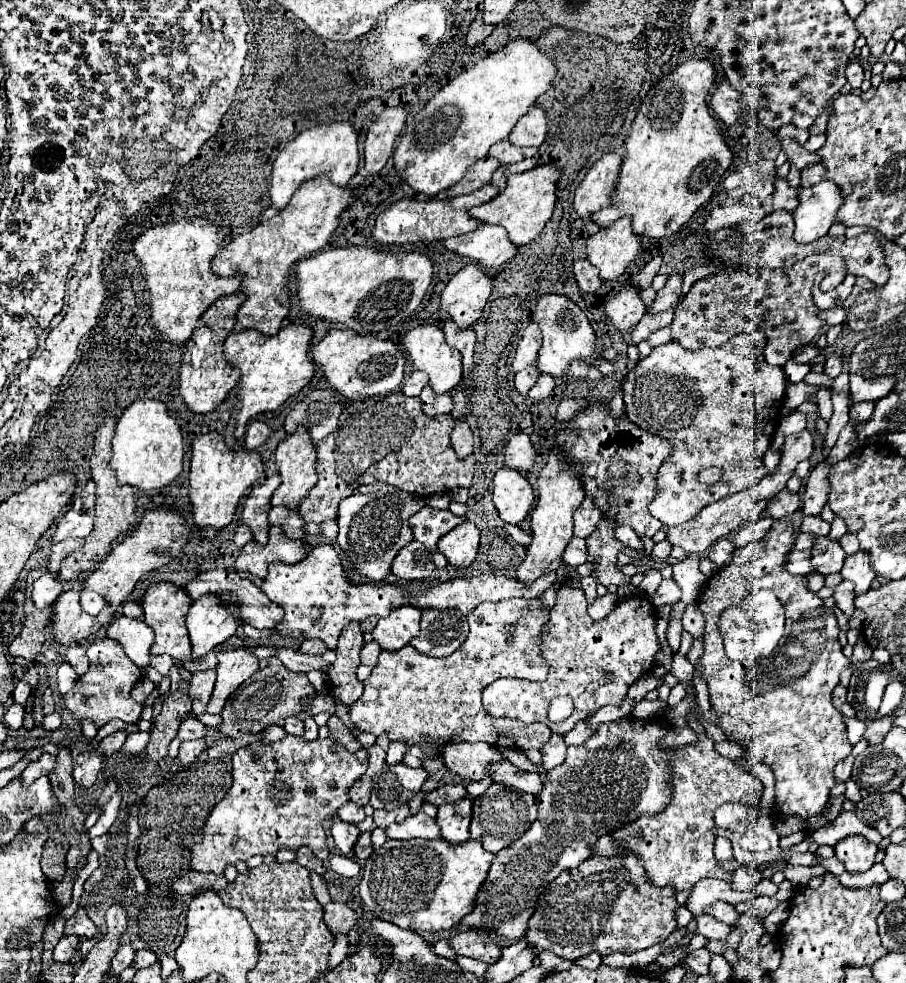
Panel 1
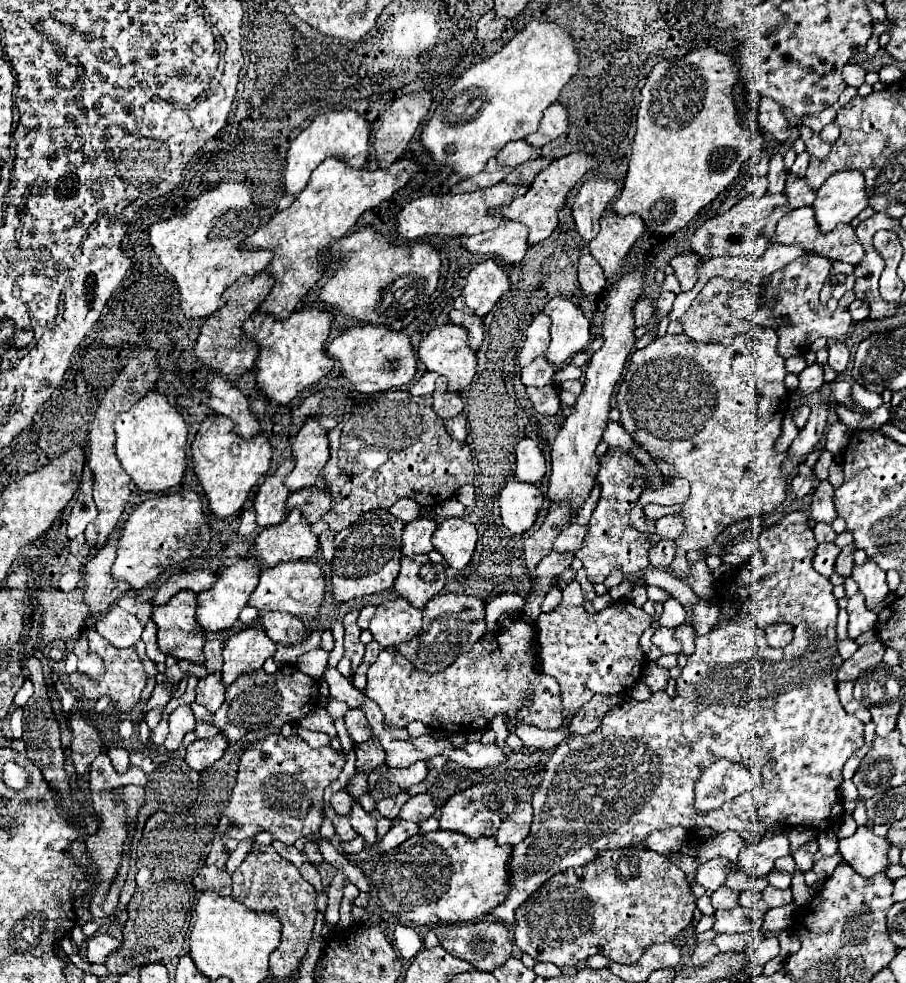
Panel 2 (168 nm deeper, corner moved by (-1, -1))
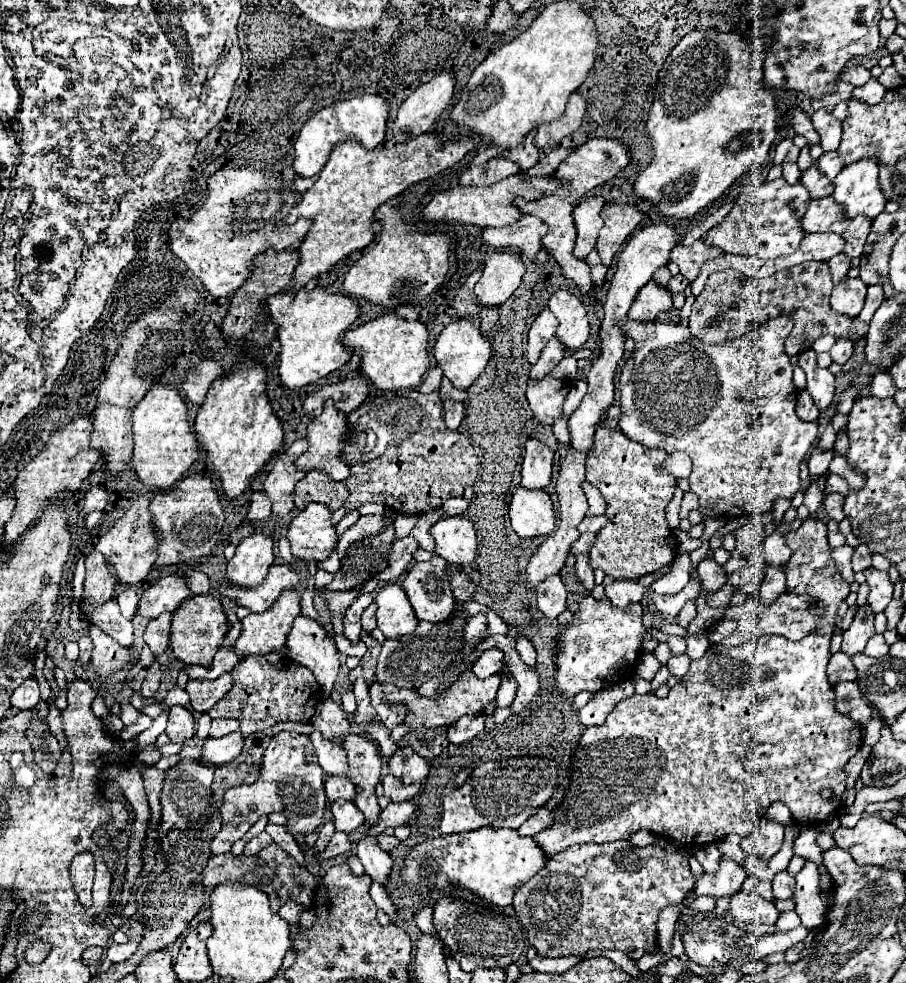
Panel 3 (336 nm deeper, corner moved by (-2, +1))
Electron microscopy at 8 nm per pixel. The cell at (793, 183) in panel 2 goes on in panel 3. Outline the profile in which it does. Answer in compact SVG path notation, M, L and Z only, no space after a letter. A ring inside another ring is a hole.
M814 165L810 169L806 169L806 171L802 171L800 183L808 189L810 199L820 199L820 197L832 195L832 181L828 183L828 179Z

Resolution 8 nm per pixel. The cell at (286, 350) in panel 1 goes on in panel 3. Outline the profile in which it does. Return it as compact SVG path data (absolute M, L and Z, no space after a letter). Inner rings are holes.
M300 289L294 297L288 293L278 293L276 297L268 299L268 313L278 325L278 373L284 387L300 389L318 381L330 371L340 369L350 359L350 351L342 345L342 333L358 317L358 303L352 297L328 293L324 289Z

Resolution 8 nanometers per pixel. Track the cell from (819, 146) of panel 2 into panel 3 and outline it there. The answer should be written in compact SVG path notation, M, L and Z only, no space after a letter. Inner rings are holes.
M818 109L812 115L812 125L820 135L820 147L824 151L834 151L840 145L840 135L842 135L842 125L838 119L834 119L830 113L824 109Z

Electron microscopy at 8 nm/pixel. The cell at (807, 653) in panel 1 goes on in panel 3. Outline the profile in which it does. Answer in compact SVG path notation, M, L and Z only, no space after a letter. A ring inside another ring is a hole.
M808 517L798 529L792 529L788 533L784 533L784 541L786 545L792 549L792 557L784 563L784 573L786 573L786 591L794 593L794 595L808 595L810 599L814 597L814 607L820 611L818 619L816 619L816 629L810 635L800 639L796 643L784 643L782 636L764 635L760 639L742 643L738 647L724 647L724 645L712 645L704 657L694 659L690 663L688 673L680 679L678 685L674 685L668 693L668 697L658 699L656 695L630 695L626 699L622 699L614 711L606 717L604 725L600 727L586 727L584 733L580 735L580 743L574 749L572 755L572 763L570 763L570 781L568 781L568 791L566 797L562 799L562 803L552 811L554 813L554 823L550 827L546 827L544 831L536 833L532 839L538 843L538 847L544 851L544 855L550 859L552 855L568 849L570 845L582 845L582 843L608 843L608 841L618 841L618 839L630 839L632 833L646 829L650 833L656 835L664 835L672 841L676 841L678 845L686 845L686 847L696 847L696 845L708 845L708 843L716 843L718 839L736 833L742 839L748 837L750 833L754 833L758 829L760 817L766 813L768 805L774 801L782 801L786 803L786 807L792 813L792 819L800 825L820 825L824 821L828 821L828 817L832 817L834 813L838 813L838 809L842 807L842 793L846 791L846 775L844 775L844 765L846 761L858 751L858 739L860 739L860 725L856 725L848 715L842 715L836 711L836 695L834 695L834 687L828 683L828 675L826 675L826 665L830 661L830 639L834 635L834 617L836 611L840 607L840 603L848 597L850 593L850 585L836 573L836 567L832 565L830 559L830 551L832 547L828 545L826 539L826 525L820 519ZM830 787L832 789L832 799L824 799L822 797L822 789Z

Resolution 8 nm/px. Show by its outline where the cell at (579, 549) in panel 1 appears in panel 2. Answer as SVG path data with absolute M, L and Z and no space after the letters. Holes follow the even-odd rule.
M571 523L571 525L563 527L559 537L555 539L555 551L573 551L575 553L583 543L585 533L587 533L587 527L579 525L579 523Z

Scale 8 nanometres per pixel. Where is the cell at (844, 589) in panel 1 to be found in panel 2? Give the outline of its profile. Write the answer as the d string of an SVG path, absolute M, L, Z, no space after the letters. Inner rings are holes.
M861 593L849 597L846 610L848 613L847 633L851 639L857 639L861 633L875 627L877 615L865 607L865 599Z

